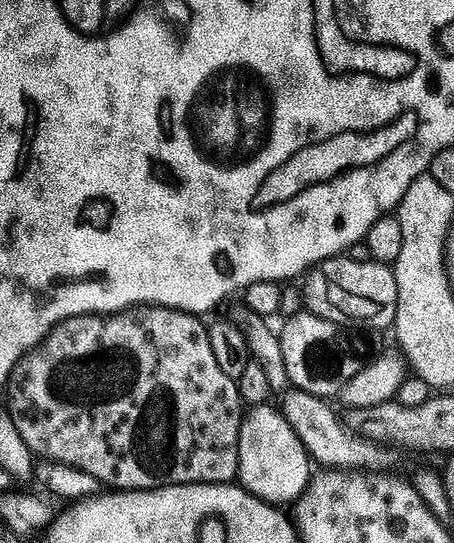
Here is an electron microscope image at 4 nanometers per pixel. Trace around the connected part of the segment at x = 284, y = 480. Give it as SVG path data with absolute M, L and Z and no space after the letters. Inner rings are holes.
M255 406L244 415L239 431L238 483L249 494L266 504L294 505L313 479L313 461L305 450L293 426L283 417L278 407Z

